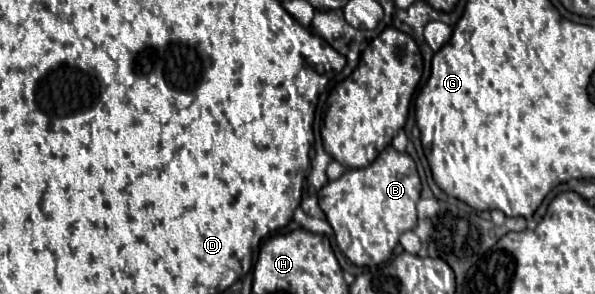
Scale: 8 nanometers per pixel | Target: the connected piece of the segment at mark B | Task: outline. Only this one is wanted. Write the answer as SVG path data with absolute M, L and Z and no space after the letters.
M390 145L366 169L350 169L340 179L328 181L318 193L318 203L320 203L322 211L326 213L328 223L334 229L340 251L354 265L370 267L370 265L380 265L380 263L388 261L394 247L398 245L400 235L404 231L410 231L416 227L416 203L420 199L420 191L422 191L422 185L420 185L420 177L418 177L412 157L408 157L408 153L398 153Z

